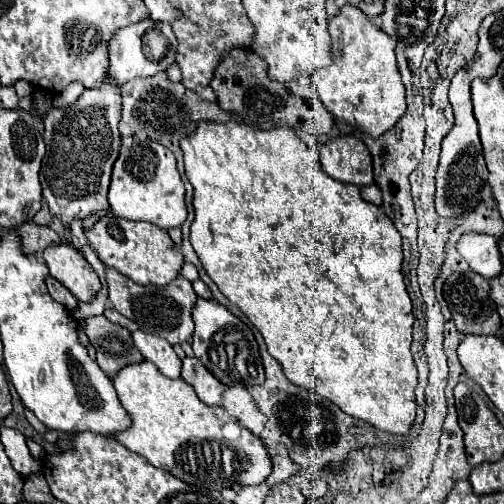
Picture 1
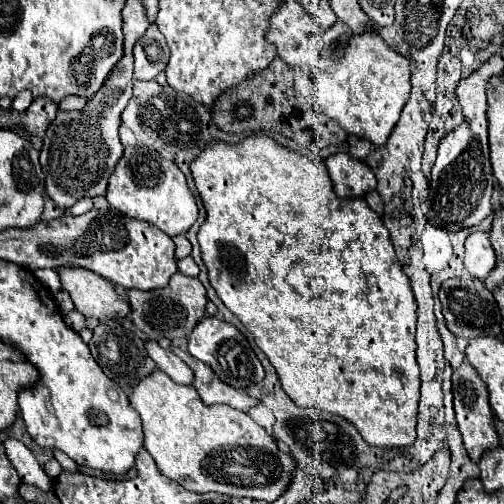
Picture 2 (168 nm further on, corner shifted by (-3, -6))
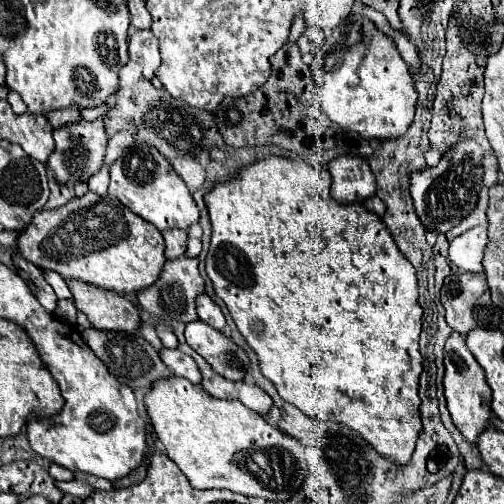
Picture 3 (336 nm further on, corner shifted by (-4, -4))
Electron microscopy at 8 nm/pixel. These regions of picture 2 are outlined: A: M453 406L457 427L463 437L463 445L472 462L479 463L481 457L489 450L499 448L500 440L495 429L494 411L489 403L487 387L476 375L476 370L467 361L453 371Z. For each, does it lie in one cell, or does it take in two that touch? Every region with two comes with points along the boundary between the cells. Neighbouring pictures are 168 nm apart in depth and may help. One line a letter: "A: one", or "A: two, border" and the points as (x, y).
A: one

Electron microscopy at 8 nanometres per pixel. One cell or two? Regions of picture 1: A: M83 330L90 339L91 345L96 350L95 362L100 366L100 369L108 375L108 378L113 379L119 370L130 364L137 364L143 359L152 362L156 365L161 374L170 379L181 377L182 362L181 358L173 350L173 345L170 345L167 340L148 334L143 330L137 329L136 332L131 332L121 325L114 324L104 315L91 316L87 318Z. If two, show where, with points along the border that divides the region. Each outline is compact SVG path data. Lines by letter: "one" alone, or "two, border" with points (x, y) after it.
A: two, border (133, 332), (131, 334), (133, 344), (143, 358)

